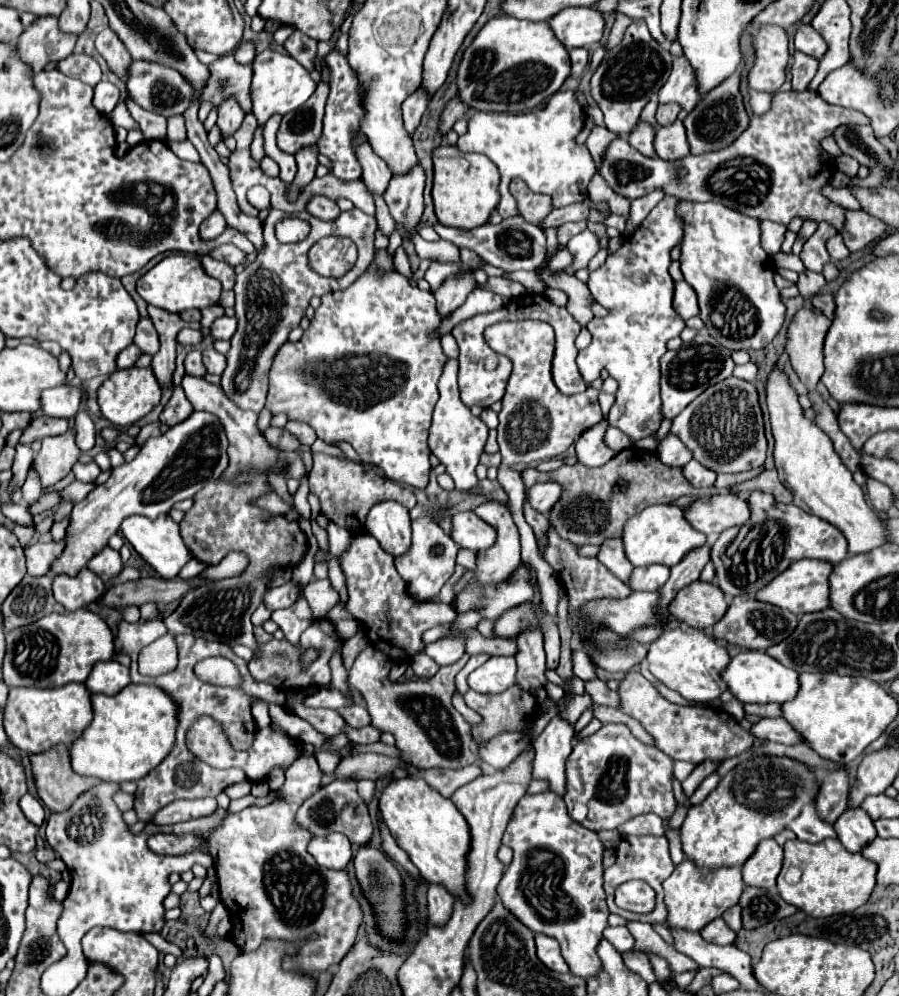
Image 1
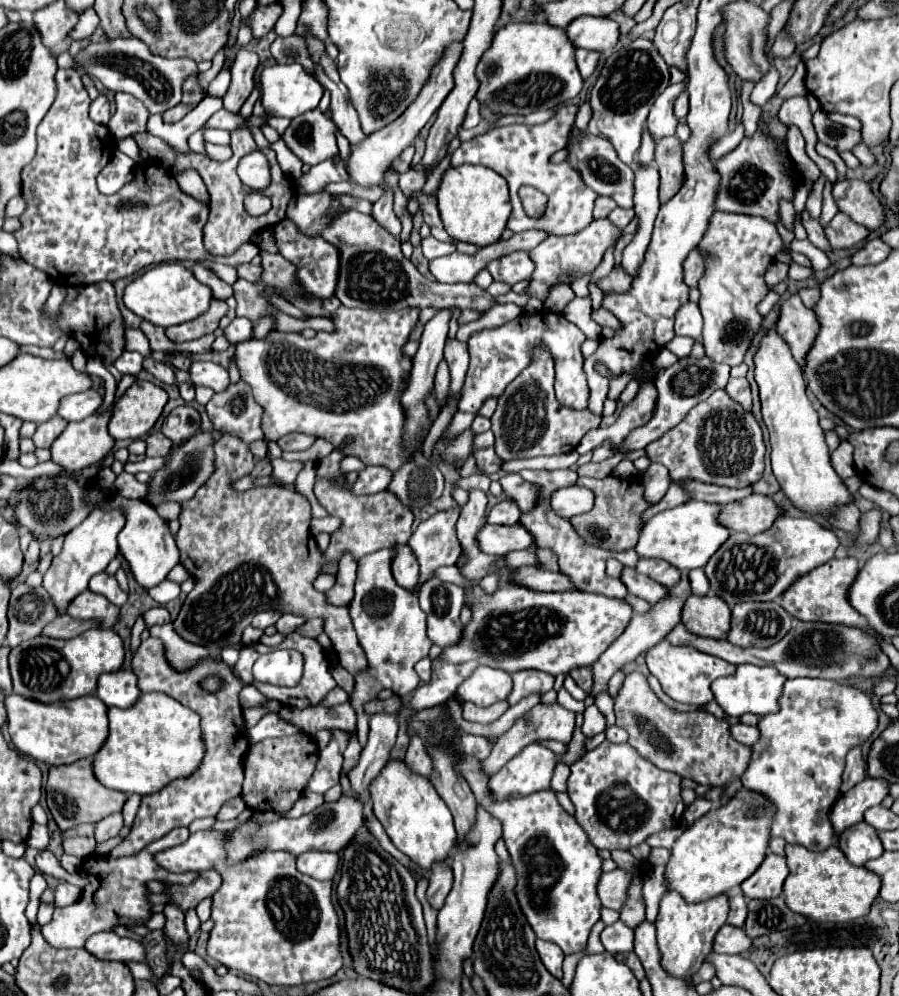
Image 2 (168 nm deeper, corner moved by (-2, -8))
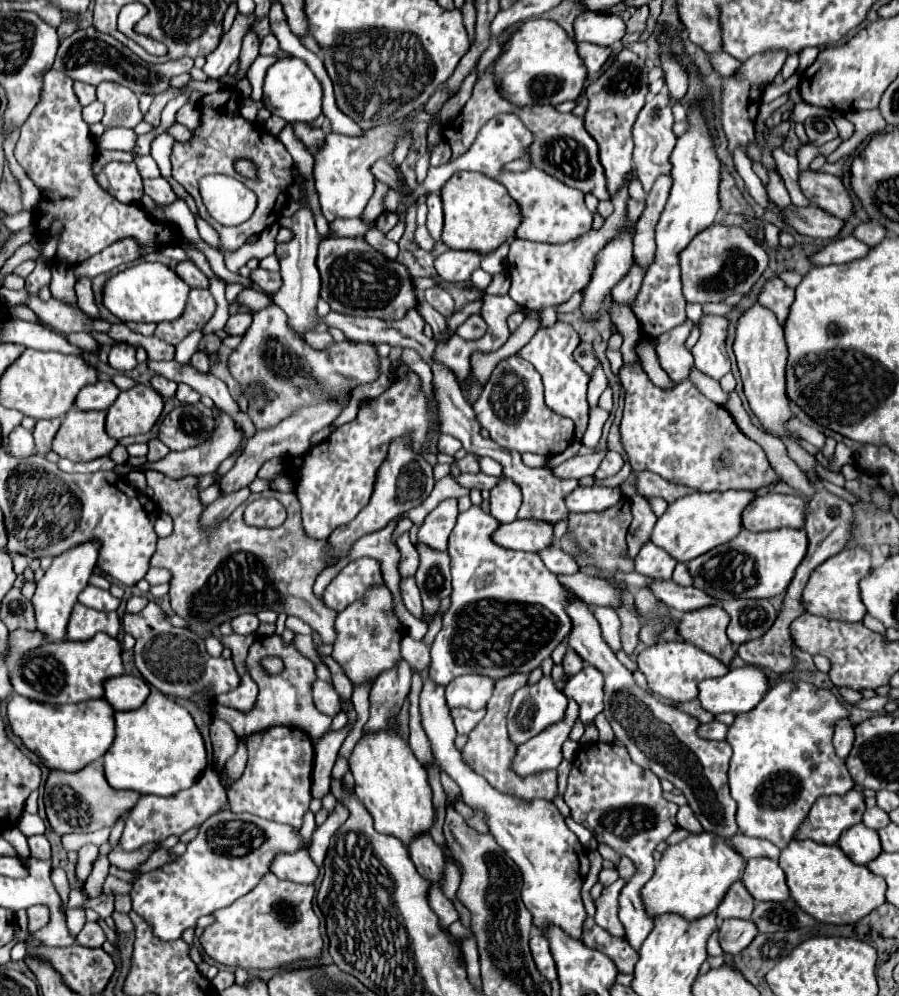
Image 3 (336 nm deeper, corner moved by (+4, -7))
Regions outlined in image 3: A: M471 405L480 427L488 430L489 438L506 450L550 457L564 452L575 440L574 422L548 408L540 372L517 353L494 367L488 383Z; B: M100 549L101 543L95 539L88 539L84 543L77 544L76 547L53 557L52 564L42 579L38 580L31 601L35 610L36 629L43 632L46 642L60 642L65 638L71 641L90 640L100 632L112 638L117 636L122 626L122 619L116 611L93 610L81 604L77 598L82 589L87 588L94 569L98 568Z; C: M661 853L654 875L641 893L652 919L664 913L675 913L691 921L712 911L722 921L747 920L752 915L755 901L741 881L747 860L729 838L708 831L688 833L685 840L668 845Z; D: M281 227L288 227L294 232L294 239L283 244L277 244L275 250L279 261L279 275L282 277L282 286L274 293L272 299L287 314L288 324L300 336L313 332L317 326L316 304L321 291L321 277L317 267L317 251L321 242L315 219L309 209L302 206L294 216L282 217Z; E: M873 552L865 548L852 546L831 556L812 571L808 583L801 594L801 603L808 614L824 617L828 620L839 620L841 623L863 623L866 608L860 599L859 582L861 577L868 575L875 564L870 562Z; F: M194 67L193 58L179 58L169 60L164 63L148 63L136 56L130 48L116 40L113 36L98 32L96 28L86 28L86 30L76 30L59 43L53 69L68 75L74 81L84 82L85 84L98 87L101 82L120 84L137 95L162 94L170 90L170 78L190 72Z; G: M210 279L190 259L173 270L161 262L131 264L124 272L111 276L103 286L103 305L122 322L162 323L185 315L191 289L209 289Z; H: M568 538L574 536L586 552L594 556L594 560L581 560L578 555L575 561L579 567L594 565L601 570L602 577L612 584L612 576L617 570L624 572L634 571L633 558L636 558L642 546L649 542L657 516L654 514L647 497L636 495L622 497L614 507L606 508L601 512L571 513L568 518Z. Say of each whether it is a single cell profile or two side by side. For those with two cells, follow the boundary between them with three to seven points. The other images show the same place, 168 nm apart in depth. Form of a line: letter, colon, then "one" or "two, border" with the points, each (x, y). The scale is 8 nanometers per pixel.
A: one
B: two, border (78, 601), (69, 613), (65, 629), (66, 637)
C: two, border (740, 881), (737, 880), (725, 892), (715, 910)
D: one
E: one
F: one
G: two, border (174, 269), (182, 279), (191, 288)
H: two, border (629, 497), (632, 518), (624, 538), (626, 541), (624, 554), (632, 559)

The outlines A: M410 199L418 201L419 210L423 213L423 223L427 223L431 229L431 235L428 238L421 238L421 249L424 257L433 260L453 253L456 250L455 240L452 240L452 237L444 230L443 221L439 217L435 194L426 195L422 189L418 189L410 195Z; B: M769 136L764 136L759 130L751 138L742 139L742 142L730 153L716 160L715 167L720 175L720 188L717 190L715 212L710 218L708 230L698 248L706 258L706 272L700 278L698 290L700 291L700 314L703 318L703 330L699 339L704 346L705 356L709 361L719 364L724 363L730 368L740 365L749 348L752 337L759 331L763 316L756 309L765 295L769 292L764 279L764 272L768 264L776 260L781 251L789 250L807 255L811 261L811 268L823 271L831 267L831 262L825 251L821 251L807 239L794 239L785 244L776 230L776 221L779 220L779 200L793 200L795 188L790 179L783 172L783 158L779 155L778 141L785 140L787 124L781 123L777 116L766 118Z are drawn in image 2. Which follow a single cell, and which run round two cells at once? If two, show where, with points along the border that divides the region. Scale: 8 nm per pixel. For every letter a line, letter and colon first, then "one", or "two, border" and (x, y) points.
A: two, border (431, 233), (438, 240), (454, 244)
B: two, border (715, 210), (759, 215), (767, 218), (774, 224)

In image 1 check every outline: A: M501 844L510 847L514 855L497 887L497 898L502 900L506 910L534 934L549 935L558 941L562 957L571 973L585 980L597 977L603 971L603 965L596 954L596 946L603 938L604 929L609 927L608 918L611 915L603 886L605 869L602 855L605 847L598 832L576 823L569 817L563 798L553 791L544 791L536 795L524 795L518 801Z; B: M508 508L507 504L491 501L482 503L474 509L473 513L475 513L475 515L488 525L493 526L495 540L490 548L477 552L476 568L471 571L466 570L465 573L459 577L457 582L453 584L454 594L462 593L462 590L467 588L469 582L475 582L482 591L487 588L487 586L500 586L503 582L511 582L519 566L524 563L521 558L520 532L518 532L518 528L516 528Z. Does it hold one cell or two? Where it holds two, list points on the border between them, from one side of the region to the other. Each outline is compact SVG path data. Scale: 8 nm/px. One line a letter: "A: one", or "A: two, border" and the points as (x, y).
A: one
B: one

